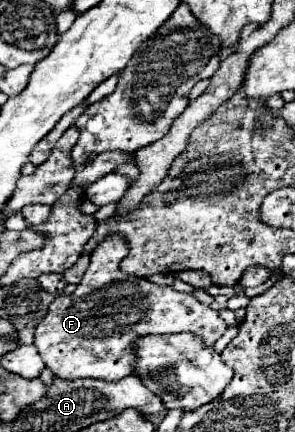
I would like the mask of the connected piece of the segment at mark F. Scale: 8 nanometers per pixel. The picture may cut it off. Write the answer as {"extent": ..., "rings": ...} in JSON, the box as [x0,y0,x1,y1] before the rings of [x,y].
{"extent":[35,235,227,381],"rings":[[[119,235],[107,237],[91,255],[91,265],[87,267],[81,283],[71,295],[59,295],[51,305],[43,321],[35,327],[35,347],[39,349],[45,367],[53,371],[57,379],[103,379],[103,381],[119,381],[131,373],[135,373],[135,339],[151,335],[151,333],[193,333],[203,339],[203,343],[213,345],[225,331],[227,325],[217,311],[209,305],[199,303],[189,293],[179,293],[167,285],[155,285],[149,279],[131,277],[119,271],[121,259],[127,255],[127,243]]]}

